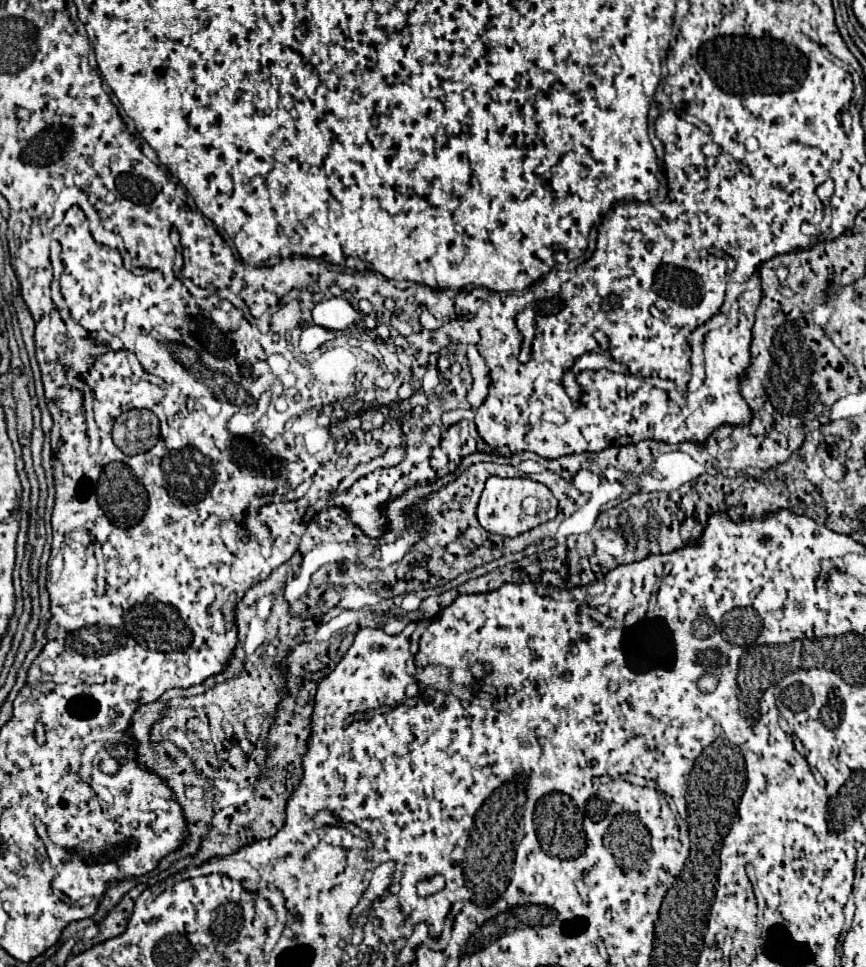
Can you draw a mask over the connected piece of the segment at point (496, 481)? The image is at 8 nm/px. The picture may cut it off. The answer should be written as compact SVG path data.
M489 477L483 489L477 517L479 517L481 527L487 529L489 533L501 535L501 537L517 537L549 519L554 519L558 510L558 501L551 497L551 491L541 483L535 483L531 479Z

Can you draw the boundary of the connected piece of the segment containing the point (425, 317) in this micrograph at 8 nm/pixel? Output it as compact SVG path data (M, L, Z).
M424 310L421 313L419 321L423 328L431 331L437 330L443 324L441 320L436 319L428 310Z

